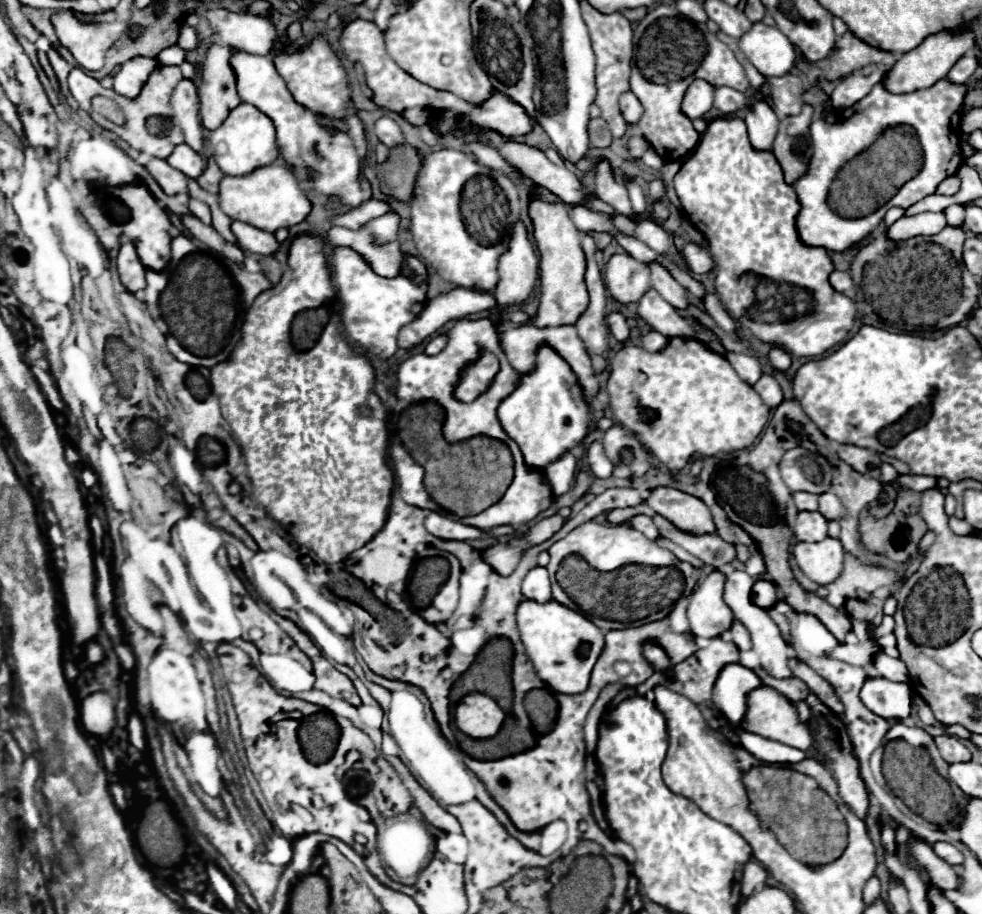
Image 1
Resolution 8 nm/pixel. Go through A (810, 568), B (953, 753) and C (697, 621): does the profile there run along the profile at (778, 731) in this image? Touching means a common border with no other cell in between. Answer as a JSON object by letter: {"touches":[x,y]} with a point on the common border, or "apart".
{"A":"apart","B":"apart","C":"apart"}

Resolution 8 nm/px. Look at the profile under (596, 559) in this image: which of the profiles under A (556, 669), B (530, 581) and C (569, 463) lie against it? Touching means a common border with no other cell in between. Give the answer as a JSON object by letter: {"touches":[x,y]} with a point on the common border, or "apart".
{"A":{"touches":[564,606]},"B":{"touches":[549,582]},"C":"apart"}

